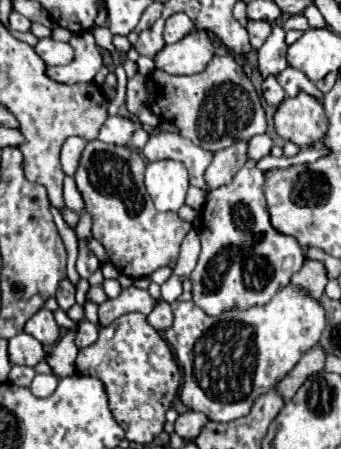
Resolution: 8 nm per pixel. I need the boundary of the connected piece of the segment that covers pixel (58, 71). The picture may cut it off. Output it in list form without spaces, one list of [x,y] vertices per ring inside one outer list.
[[[92,31],[72,35],[70,43],[76,53],[74,61],[62,67],[48,67],[46,69],[48,77],[60,83],[68,83],[68,85],[80,83],[80,81],[92,81],[102,67],[102,51],[98,49]]]

